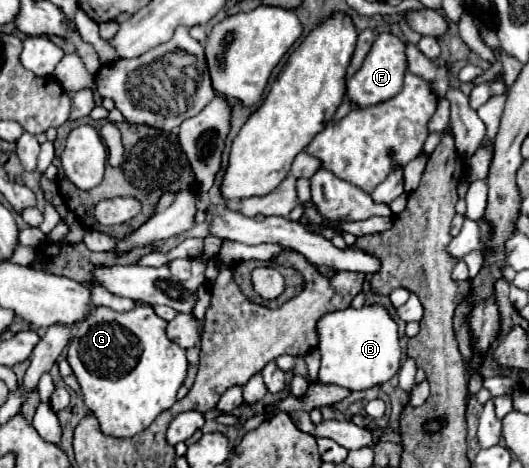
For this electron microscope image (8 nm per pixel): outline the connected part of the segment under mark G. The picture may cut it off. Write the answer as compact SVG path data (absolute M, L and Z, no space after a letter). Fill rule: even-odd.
M136 305L134 309L130 311L124 311L124 313L118 313L118 311L112 311L108 307L96 307L84 321L80 321L76 325L76 333L74 333L74 339L68 347L68 363L82 387L82 393L84 393L84 403L86 407L96 415L96 419L100 421L100 427L102 427L102 433L104 435L110 435L110 437L132 437L136 433L142 433L162 411L170 409L174 403L176 403L176 393L186 377L186 369L188 369L188 361L186 361L186 351L182 347L178 347L176 343L172 343L168 337L166 337L166 321L160 319L150 305Z

